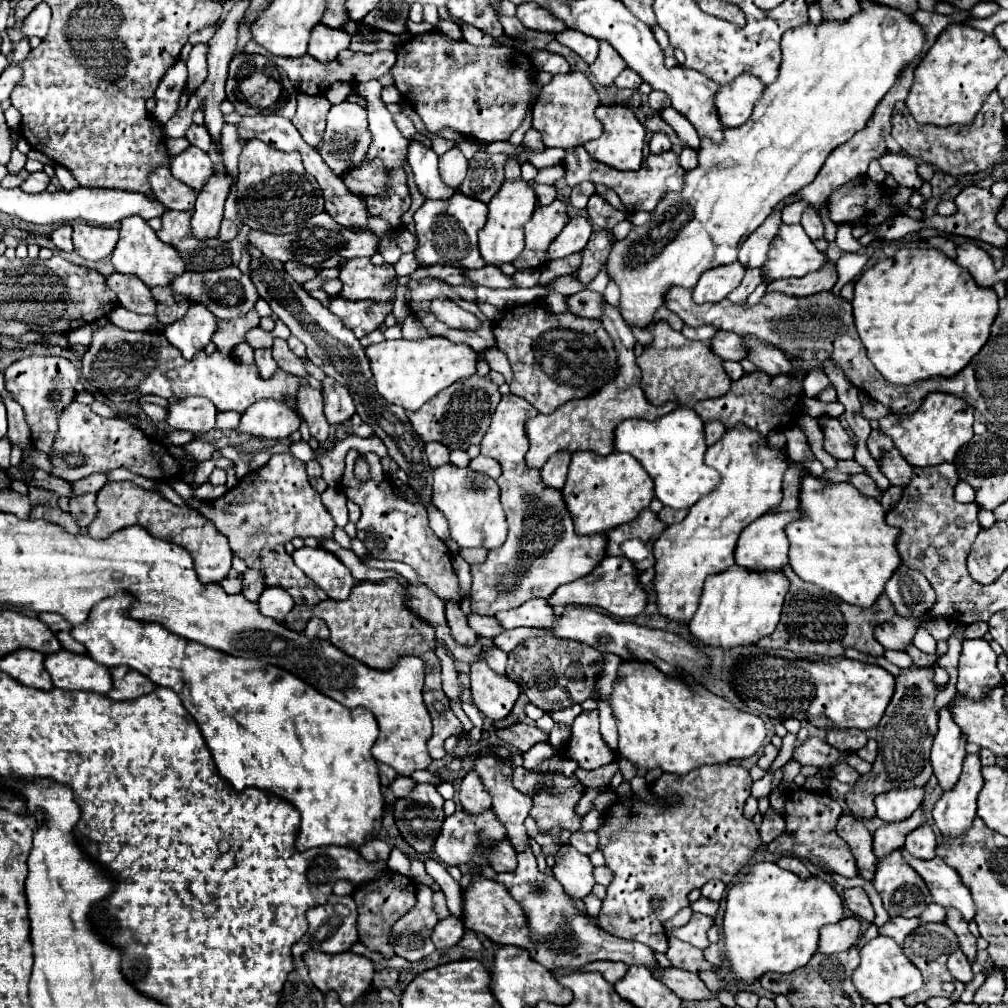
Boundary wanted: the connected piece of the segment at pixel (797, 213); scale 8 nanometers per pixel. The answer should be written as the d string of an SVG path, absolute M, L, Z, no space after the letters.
M795 202L795 204L785 206L785 208L783 208L783 214L781 214L781 220L783 220L785 224L797 224L797 222L801 220L803 208L805 208L803 202Z

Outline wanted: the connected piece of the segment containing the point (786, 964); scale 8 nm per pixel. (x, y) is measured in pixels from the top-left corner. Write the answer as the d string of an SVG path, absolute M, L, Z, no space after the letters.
M759 862L749 866L749 870L741 876L737 884L733 884L727 892L725 902L725 918L723 918L723 942L725 942L725 958L729 964L731 978L743 984L751 984L759 980L765 972L789 974L797 968L807 966L811 956L819 946L819 930L825 924L835 924L843 918L843 900L835 892L835 888L817 876L809 880L801 880L789 870L779 868L773 862Z

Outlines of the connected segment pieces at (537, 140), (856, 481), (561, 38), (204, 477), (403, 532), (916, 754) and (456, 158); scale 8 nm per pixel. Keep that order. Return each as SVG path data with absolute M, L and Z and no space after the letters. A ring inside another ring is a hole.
M531 128L531 130L527 130L527 132L525 132L523 144L525 144L529 150L533 150L533 152L543 152L543 150L545 150L543 138L539 136L539 132L535 132L535 128Z
M853 474L853 476L849 476L847 482L853 484L861 494L867 494L867 496L873 496L873 498L881 498L879 496L879 488L877 488L877 484L873 482L873 478L869 474Z
M563 30L561 34L557 34L557 42L569 46L573 52L577 52L585 62L593 62L597 58L597 50L599 50L599 40L591 38L591 36L583 36L581 32L575 30Z
M215 451L210 460L198 463L198 466L195 469L194 479L193 479L192 484L191 484L191 487L193 489L198 488L203 483L208 481L210 474L215 469L215 461L219 457L221 457L220 452Z
M357 450L347 452L345 474L341 478L341 490L349 500L353 500L361 508L359 528L367 530L367 540L363 544L365 544L369 556L387 556L387 560L399 560L399 562L409 564L417 572L421 584L431 588L441 600L459 602L461 600L459 580L451 566L451 552L445 546L445 542L441 542L435 536L435 532L429 528L427 510L419 504L411 504L411 502L399 498L397 494L393 494L393 484L387 480L387 476L381 468L381 460L373 452L363 456L365 462L369 464L369 480L365 480L365 482L359 480L353 472L355 462L359 458L361 458L361 454ZM375 540L383 540L387 544L387 548L377 550Z
M909 668L903 676L899 674L895 694L877 724L877 744L879 744L879 754L873 764L873 770L863 774L859 778L859 784L851 786L851 790L845 794L845 804L851 810L853 816L857 818L873 818L875 816L875 796L895 790L895 788L915 788L915 786L925 786L927 780L933 774L931 762L929 762L929 752L931 744L937 732L937 712L935 712L935 696L937 696L937 686L931 682L933 674L921 674L921 668Z
M451 148L443 156L439 156L439 174L445 184L457 188L467 174L467 158L459 148Z

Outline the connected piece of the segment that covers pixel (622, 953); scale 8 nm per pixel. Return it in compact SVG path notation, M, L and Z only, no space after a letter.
M527 848L527 852L517 852L517 868L507 874L497 874L497 882L505 884L509 894L521 904L527 926L529 926L529 936L531 936L531 958L543 964L547 970L551 968L571 968L577 970L585 966L587 962L597 962L597 960L621 960L629 966L645 966L649 970L657 970L659 964L655 960L655 952L641 944L641 942L631 942L623 938L615 938L595 926L587 914L581 914L573 898L565 896L563 888L559 888L559 882L541 872L537 868L537 860Z

